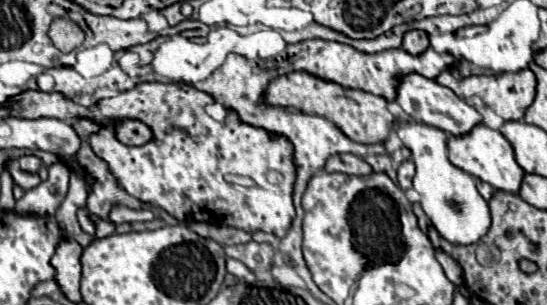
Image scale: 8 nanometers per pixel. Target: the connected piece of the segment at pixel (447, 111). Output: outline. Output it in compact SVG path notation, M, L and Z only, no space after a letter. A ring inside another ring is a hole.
M416 73L412 77L404 77L404 81L400 83L396 103L410 115L412 121L432 125L436 129L446 131L452 137L468 135L478 123L482 123L482 115L464 99L460 99L454 91L450 91L448 87L442 87L436 81L428 81L426 77L420 77Z

